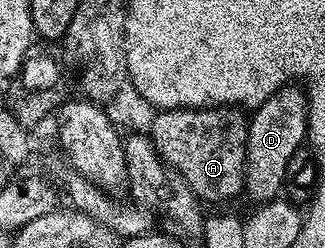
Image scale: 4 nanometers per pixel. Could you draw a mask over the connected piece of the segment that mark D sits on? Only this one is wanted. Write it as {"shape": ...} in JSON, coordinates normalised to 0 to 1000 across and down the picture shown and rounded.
{"shape":[[[886,343],[840,375],[828,407],[782,435],[760,504],[760,718],[754,770],[775,786],[788,823],[831,819],[837,802],[862,798],[874,782],[871,734],[877,681],[889,665],[889,633],[914,617],[920,593],[935,589],[951,544],[951,452],[945,440],[945,375],[929,347]]]}

